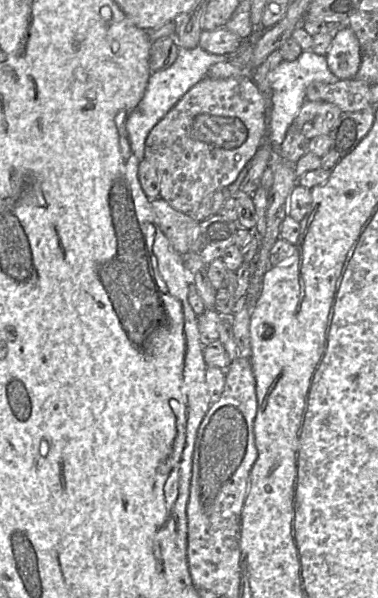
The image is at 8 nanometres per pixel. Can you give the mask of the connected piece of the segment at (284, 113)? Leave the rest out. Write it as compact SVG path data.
M302 51L301 55L292 62L282 61L268 73L268 81L272 90L272 109L270 112L267 141L275 151L278 151L286 132L295 120L305 98L306 87L314 81L333 84L339 79L329 70L326 57L310 51Z

